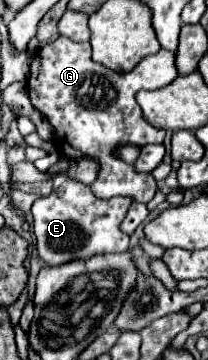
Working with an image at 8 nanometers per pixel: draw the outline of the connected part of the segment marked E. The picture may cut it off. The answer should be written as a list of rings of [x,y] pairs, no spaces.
[[[67,179],[57,191],[47,197],[39,197],[33,207],[33,233],[37,255],[45,265],[63,265],[77,259],[89,259],[103,253],[127,251],[129,235],[121,233],[121,217],[125,217],[131,205],[129,197],[97,199],[93,197],[89,185]]]

